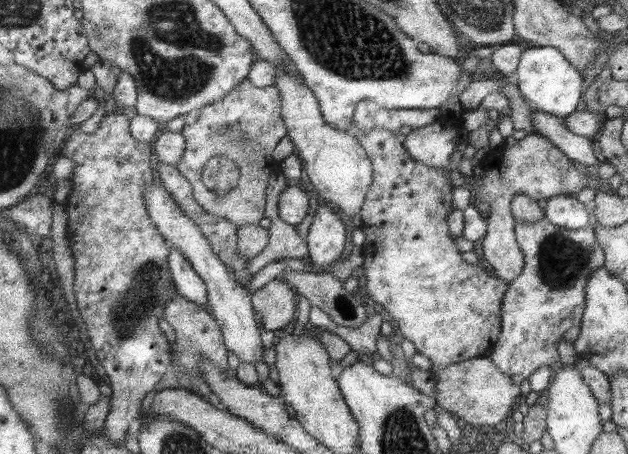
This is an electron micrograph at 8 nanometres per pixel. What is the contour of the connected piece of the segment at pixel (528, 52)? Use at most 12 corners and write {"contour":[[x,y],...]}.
{"contour":[[555,47],[521,51],[512,77],[533,108],[573,113],[582,75]]}

